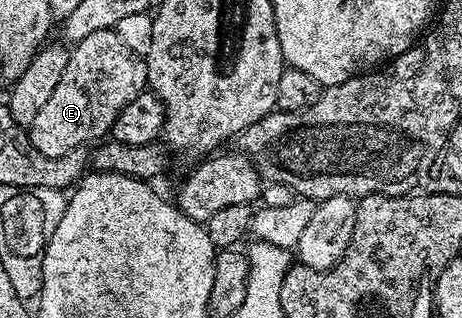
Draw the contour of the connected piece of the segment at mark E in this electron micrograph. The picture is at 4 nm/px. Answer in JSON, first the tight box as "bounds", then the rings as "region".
{"bounds":[28,28,146,157],"region":[[[117,28],[92,31],[92,35],[80,39],[70,49],[68,67],[64,67],[64,76],[61,77],[60,84],[53,89],[48,103],[40,107],[40,115],[36,115],[36,119],[32,119],[28,126],[32,147],[45,157],[59,157],[73,149],[89,146],[89,141],[97,142],[105,138],[113,130],[116,115],[120,115],[120,111],[124,111],[124,107],[135,101],[146,88],[146,59],[136,55],[132,47],[124,44]]]}

